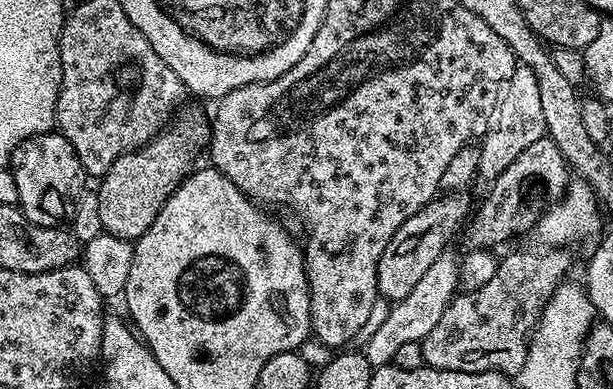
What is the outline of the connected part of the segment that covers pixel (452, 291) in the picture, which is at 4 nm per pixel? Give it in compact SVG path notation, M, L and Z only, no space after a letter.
M441 254L439 260L435 260L435 264L427 268L423 280L419 280L419 284L411 288L411 293L403 296L403 300L390 305L387 320L383 320L383 324L379 324L379 328L375 328L375 332L364 339L366 342L365 346L363 345L363 353L373 367L390 365L395 352L402 344L418 341L422 337L423 328L439 324L439 316L447 312L449 303L459 290L461 268L458 259L453 259L451 254Z

